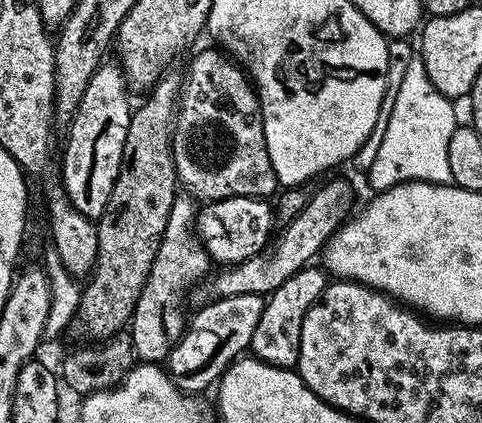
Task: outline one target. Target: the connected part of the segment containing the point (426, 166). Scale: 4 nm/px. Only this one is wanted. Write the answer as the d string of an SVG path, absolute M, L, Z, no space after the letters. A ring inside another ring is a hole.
M414 59L407 67L403 87L399 90L391 121L387 126L383 147L372 164L367 180L374 194L385 193L396 185L422 181L432 185L451 185L451 162L447 150L451 148L451 135L459 128L454 102L433 86L427 67Z

